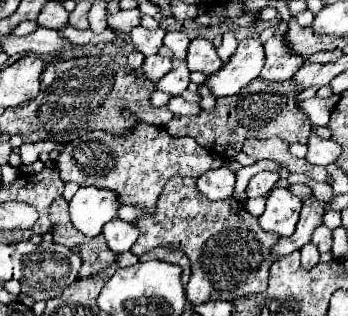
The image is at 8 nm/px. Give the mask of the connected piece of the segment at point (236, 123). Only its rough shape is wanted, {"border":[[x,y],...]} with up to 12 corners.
{"border":[[257,77],[213,111],[173,117],[223,159],[243,141],[307,143],[311,123],[291,81]]}

